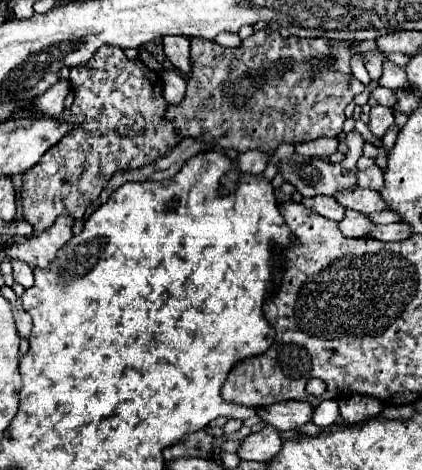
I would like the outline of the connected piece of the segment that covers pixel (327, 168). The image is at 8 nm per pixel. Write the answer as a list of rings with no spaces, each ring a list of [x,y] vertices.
[[[352,130],[352,132],[346,134],[344,142],[346,142],[346,146],[350,150],[348,150],[346,158],[342,162],[338,162],[338,164],[332,164],[332,162],[322,160],[322,158],[314,158],[314,156],[306,158],[306,156],[300,156],[300,154],[294,152],[290,158],[278,162],[278,172],[282,174],[284,182],[292,184],[306,198],[318,196],[318,194],[322,194],[322,196],[334,196],[334,192],[342,190],[342,188],[352,188],[352,186],[356,186],[356,160],[362,156],[364,140],[362,140],[362,136],[356,130]]]

